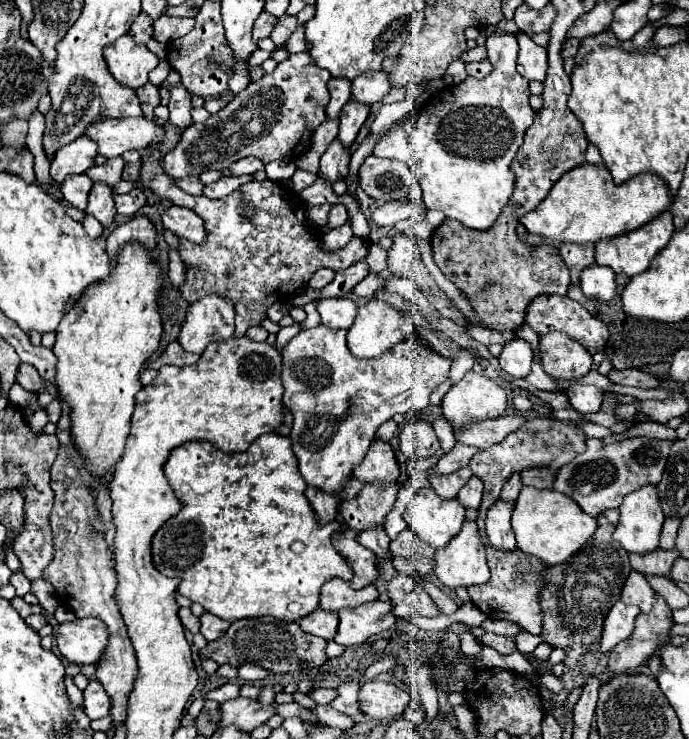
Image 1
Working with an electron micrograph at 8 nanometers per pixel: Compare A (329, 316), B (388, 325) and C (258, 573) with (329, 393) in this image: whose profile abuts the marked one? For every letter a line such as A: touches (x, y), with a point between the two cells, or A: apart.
A: touches (332, 327)
B: touches (372, 358)
C: touches (297, 460)

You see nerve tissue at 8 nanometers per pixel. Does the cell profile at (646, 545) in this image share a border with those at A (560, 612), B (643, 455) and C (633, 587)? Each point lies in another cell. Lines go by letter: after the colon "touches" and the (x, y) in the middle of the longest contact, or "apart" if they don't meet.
A: touches (618, 541)
B: touches (636, 489)
C: apart

